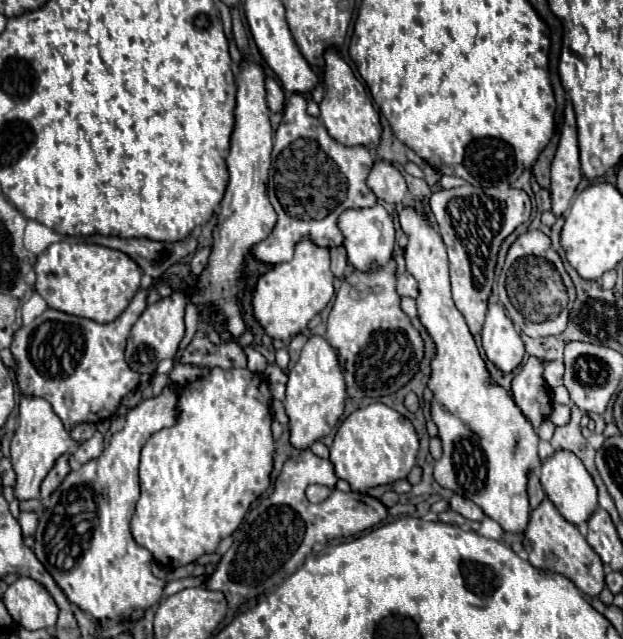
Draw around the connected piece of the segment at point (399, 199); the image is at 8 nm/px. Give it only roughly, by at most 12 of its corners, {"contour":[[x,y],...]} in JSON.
{"contour":[[373,165],[367,185],[377,199],[401,205],[407,185],[399,169]]}

